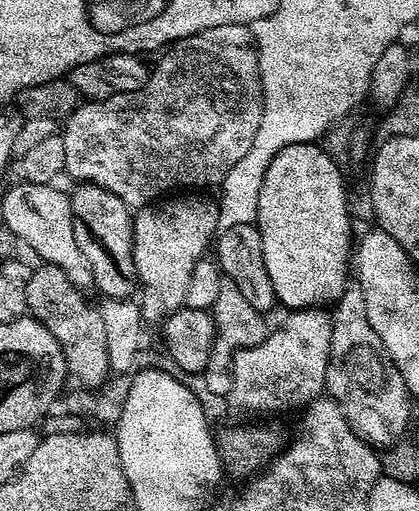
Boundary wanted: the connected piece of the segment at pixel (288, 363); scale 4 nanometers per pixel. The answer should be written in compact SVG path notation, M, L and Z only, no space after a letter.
M309 308L285 313L284 323L273 329L262 340L262 344L251 346L249 350L239 350L232 361L232 387L226 396L236 410L244 414L280 414L283 410L296 410L313 402L325 393L326 364L330 352L332 320L324 308Z

